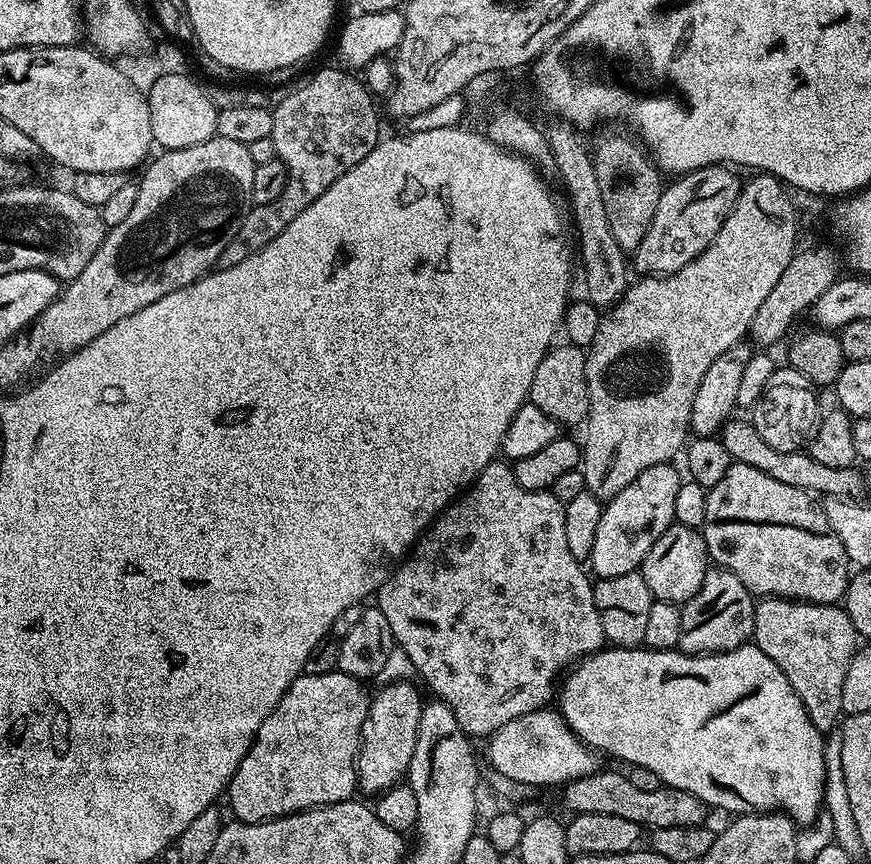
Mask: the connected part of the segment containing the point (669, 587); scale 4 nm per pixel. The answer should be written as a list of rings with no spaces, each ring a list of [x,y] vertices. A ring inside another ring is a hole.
[[[673,522],[650,546],[650,554],[641,562],[638,571],[646,578],[646,586],[650,586],[653,597],[657,600],[668,600],[672,604],[683,605],[702,586],[702,578],[706,578],[710,567],[708,547],[703,535],[690,526],[682,526]]]

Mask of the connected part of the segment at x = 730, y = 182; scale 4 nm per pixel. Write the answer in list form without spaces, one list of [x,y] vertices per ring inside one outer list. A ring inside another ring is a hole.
[[[728,166],[699,168],[683,173],[663,189],[654,220],[634,251],[641,277],[674,274],[714,242],[718,230],[722,230],[722,222],[726,222],[740,196],[742,180],[732,172],[735,171]]]

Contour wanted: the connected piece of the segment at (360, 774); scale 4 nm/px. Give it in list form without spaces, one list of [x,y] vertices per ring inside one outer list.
[[[400,680],[396,684],[383,685],[379,689],[381,692],[371,697],[366,722],[360,731],[360,757],[356,759],[356,779],[361,793],[379,794],[407,777],[410,758],[414,758],[414,742],[418,738],[418,722],[424,709],[421,689],[414,685]]]

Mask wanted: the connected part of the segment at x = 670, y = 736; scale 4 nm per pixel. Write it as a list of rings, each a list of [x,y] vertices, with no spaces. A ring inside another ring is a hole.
[[[749,642],[744,644],[741,648],[735,648],[729,652],[709,652],[706,656],[692,656],[689,652],[682,652],[673,650],[667,652],[666,650],[658,650],[655,652],[653,648],[639,647],[639,648],[617,648],[615,646],[605,646],[599,652],[594,653],[592,656],[585,656],[579,661],[563,677],[562,683],[558,688],[558,700],[560,696],[560,705],[558,711],[564,720],[570,726],[572,733],[577,736],[584,744],[587,744],[593,752],[603,754],[605,752],[608,756],[613,756],[616,760],[621,760],[624,766],[631,766],[637,768],[638,766],[646,766],[646,770],[654,770],[654,774],[658,774],[661,785],[677,788],[678,790],[686,790],[690,794],[694,794],[694,798],[698,798],[709,809],[721,808],[724,812],[732,812],[731,814],[755,814],[757,812],[775,812],[777,810],[784,813],[784,815],[796,823],[798,826],[807,826],[813,824],[816,817],[821,815],[822,808],[820,803],[824,800],[824,779],[828,776],[828,768],[824,765],[824,740],[825,737],[814,726],[814,722],[810,722],[810,718],[806,714],[806,710],[802,706],[802,702],[798,698],[798,694],[794,694],[794,690],[790,686],[790,682],[786,682],[786,674],[782,674],[782,670],[778,670],[778,666],[774,666],[774,662],[770,662],[770,658],[766,658],[766,654],[762,654],[762,650],[757,648],[755,643]]]

